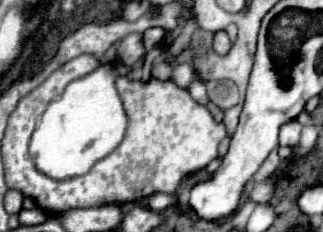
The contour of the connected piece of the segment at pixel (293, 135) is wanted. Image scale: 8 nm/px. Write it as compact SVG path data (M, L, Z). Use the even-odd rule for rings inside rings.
M290 121L280 129L280 145L294 145L294 141L298 141L300 137L300 129L302 125L298 121Z

